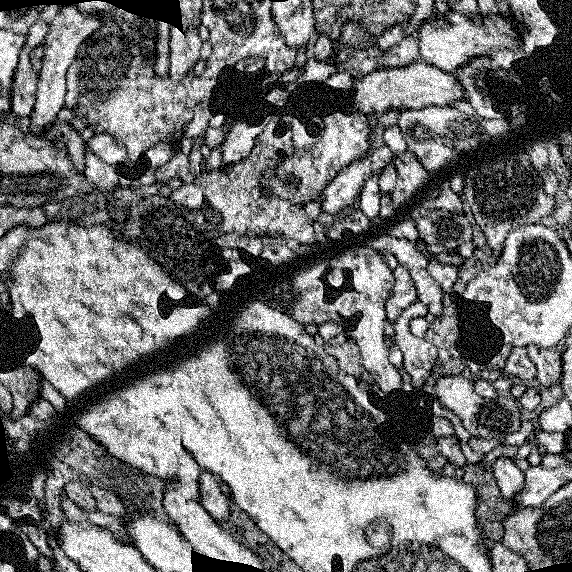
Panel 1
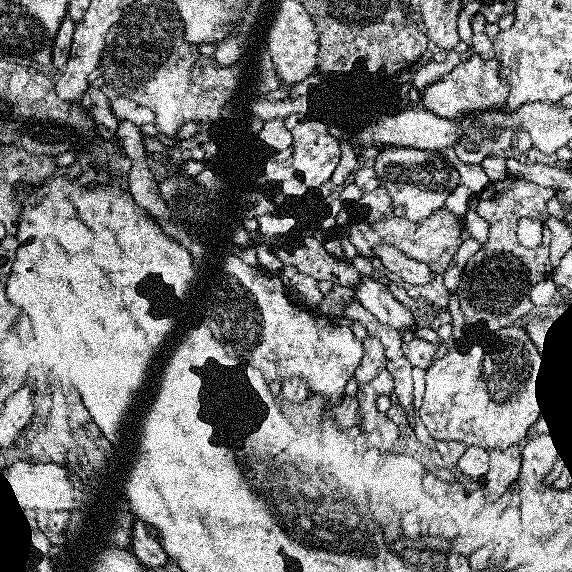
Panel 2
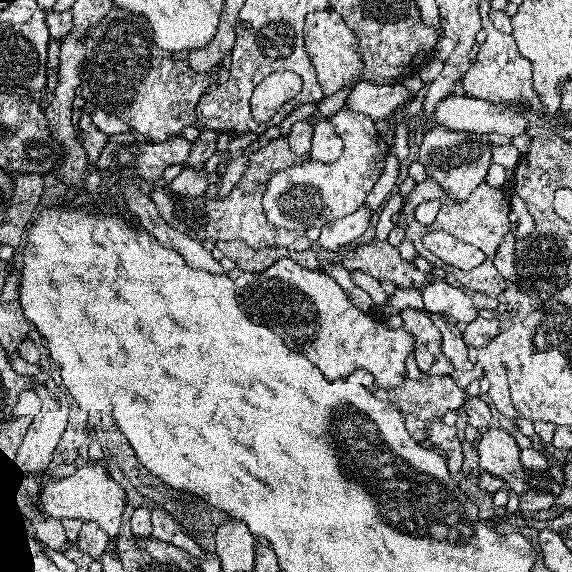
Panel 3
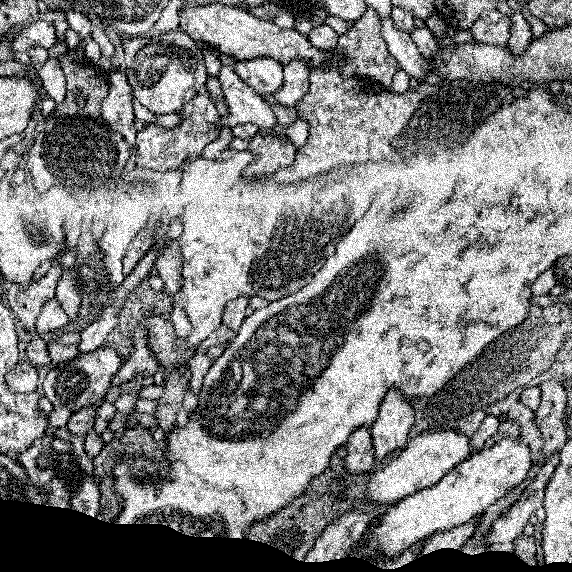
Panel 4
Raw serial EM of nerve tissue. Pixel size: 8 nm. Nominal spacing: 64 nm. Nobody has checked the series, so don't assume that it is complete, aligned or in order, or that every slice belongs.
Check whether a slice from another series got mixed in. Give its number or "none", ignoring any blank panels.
none

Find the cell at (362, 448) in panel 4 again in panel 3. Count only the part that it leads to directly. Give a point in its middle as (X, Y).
(268, 569)

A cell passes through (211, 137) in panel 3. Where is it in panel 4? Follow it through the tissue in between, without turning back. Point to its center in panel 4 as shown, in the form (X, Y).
(403, 20)

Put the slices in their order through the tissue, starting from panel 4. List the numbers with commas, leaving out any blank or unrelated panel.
4, 1, 2, 3

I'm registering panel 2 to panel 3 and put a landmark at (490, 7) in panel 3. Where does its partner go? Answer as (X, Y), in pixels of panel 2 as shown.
(472, 27)

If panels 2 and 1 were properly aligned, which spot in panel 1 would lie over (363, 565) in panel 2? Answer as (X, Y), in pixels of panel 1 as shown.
(416, 489)

